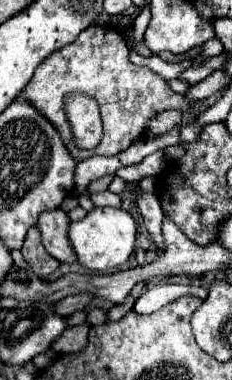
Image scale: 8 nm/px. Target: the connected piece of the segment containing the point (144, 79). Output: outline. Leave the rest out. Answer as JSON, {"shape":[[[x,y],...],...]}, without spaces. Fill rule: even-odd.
{"shape":[[[90,26],[84,32],[80,32],[80,36],[74,42],[52,52],[36,68],[32,80],[18,94],[18,100],[32,102],[32,106],[36,106],[40,114],[44,114],[52,124],[56,124],[62,142],[78,162],[96,154],[102,156],[120,154],[134,140],[140,139],[144,134],[146,122],[154,114],[172,108],[186,112],[192,106],[182,94],[172,92],[172,88],[164,82],[162,76],[154,74],[150,68],[134,66],[128,60],[128,48],[120,32],[106,26]],[[76,90],[94,96],[102,108],[102,124],[104,124],[102,150],[80,150],[78,146],[74,146],[74,136],[64,114],[64,96]]]}

